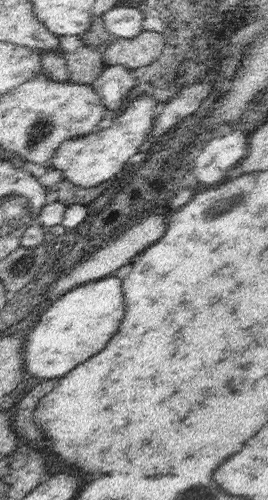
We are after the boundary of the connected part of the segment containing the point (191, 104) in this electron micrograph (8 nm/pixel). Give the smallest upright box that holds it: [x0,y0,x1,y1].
[146,81,213,148]

